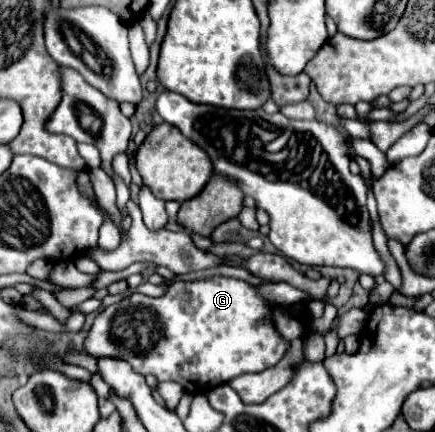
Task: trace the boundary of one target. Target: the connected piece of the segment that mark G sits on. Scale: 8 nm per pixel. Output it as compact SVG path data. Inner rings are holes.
M215 276L195 282L173 282L161 298L133 294L119 304L105 308L95 318L93 328L85 340L85 348L95 358L120 357L129 362L136 372L142 375L153 374L157 382L173 380L179 382L190 395L203 394L219 384L229 382L235 376L271 368L285 356L289 342L279 336L271 316L271 302L265 300L255 286L243 280Z

